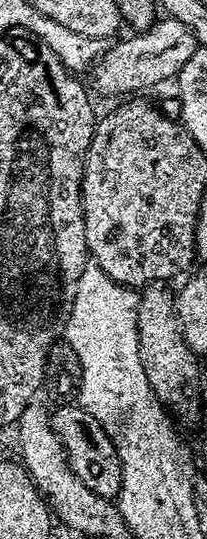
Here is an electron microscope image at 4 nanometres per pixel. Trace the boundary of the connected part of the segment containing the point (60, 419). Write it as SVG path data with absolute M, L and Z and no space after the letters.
M62 404L58 411L50 414L50 427L54 435L62 442L68 464L74 475L92 492L102 498L117 499L118 491L122 489L122 463L118 460L118 452L114 441L109 438L105 427L90 416L77 404Z

